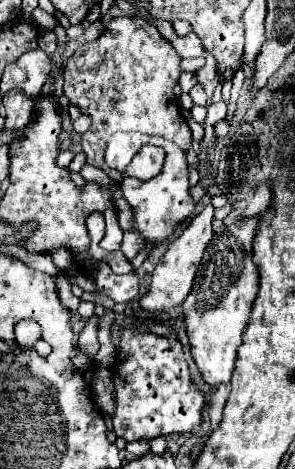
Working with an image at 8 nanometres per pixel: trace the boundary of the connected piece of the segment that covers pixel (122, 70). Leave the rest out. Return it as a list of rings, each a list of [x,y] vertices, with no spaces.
[[[116,17],[112,19],[104,33],[92,41],[82,45],[64,65],[64,93],[70,99],[72,105],[80,109],[82,115],[88,115],[92,119],[90,129],[82,135],[82,151],[86,153],[86,159],[90,165],[96,165],[100,169],[108,169],[104,163],[104,143],[108,139],[108,133],[118,131],[142,131],[146,135],[162,135],[164,139],[172,141],[174,145],[182,147],[182,151],[188,153],[192,143],[192,131],[186,125],[178,97],[174,95],[174,85],[180,77],[180,61],[182,57],[174,51],[174,47],[158,33],[158,29],[140,17]]]

